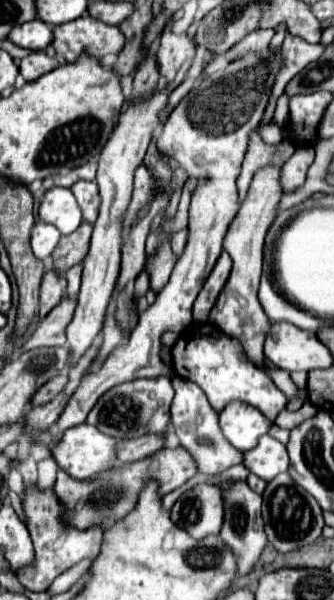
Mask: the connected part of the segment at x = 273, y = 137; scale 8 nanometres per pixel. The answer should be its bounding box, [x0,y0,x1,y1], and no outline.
[259,122,281,144]

